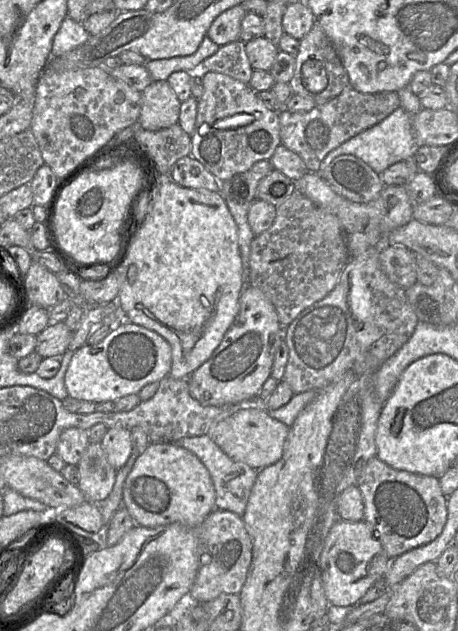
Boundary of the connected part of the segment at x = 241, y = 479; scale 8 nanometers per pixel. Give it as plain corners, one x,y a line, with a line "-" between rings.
209,434
186,437
178,440
177,442
156,442
156,443
173,443
195,454
209,471
211,479
213,481
216,493
215,508
220,510
231,511
239,515
240,517
243,517
252,487
258,476
258,470
250,467
249,465
243,462
234,461
215,443
215,441
211,438

